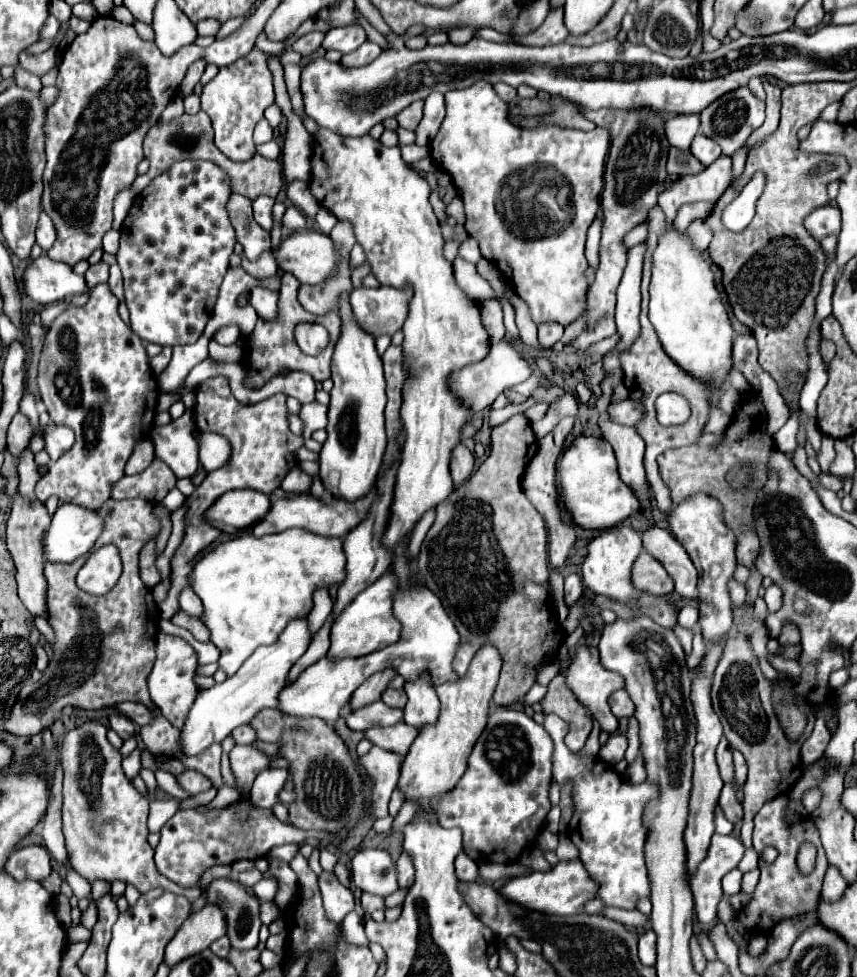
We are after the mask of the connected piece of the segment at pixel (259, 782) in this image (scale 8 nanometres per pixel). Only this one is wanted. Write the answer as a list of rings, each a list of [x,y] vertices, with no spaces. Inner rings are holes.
[[[280,767],[262,771],[252,785],[254,803],[258,803],[258,807],[272,807],[274,803],[278,803],[278,793],[282,789],[282,783],[286,783],[286,777],[288,771]]]

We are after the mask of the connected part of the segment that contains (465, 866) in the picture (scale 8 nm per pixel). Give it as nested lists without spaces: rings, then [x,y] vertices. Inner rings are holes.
[[[460,853],[456,857],[456,875],[460,881],[482,881],[484,885],[492,885],[490,879],[482,879],[478,873],[478,863],[470,859],[466,853]]]

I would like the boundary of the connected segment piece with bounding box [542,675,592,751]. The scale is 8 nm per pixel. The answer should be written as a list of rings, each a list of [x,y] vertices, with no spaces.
[[[562,675],[552,679],[552,689],[544,697],[544,713],[556,713],[566,723],[570,723],[570,733],[566,737],[566,745],[572,751],[580,751],[592,731],[592,715],[590,711],[576,699],[570,691]]]

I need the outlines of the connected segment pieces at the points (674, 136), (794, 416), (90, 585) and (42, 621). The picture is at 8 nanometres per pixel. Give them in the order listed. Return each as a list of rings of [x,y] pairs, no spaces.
[[[676,115],[666,121],[666,137],[672,143],[672,147],[678,149],[688,149],[698,129],[700,129],[698,115]]]
[[[798,411],[796,413],[790,413],[790,419],[788,423],[774,435],[774,441],[776,441],[776,447],[780,451],[794,451],[798,441],[796,441],[796,433],[798,433]]]
[[[112,544],[96,549],[84,567],[78,571],[78,585],[90,595],[104,595],[110,591],[120,577],[120,557],[118,549]]]
[[[36,616],[34,618],[36,628],[46,637],[51,647],[54,645],[55,635],[48,624],[47,620],[43,617]]]

